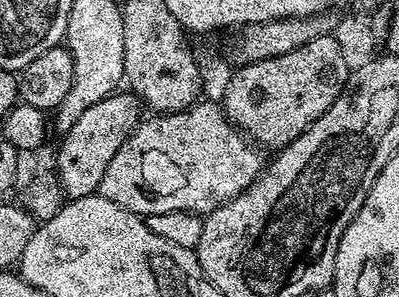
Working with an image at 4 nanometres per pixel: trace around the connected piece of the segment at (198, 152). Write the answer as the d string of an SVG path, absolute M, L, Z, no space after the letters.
M197 102L184 111L160 113L137 123L122 149L118 149L110 165L106 165L99 194L141 217L171 211L192 211L203 217L241 195L262 174L261 152L224 116L223 106L204 102Z

